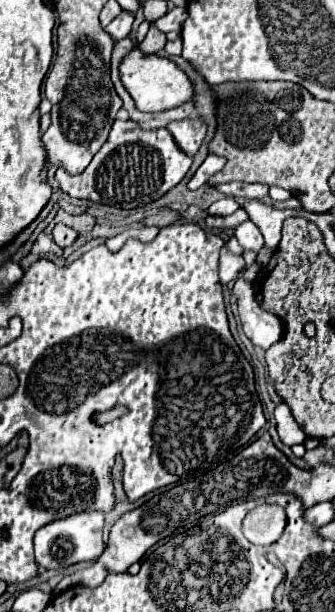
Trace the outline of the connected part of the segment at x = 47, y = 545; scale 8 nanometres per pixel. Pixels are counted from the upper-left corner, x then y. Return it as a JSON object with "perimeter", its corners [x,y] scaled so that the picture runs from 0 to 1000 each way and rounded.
{"perimeter":[[[233,837],[233,840],[215,840],[209,846],[143,853],[101,876],[107,918],[119,925],[155,931],[155,928],[197,928],[197,925],[215,925],[215,922],[233,922],[251,915],[299,912],[299,905],[310,902],[304,859],[310,859],[304,837]]]}

